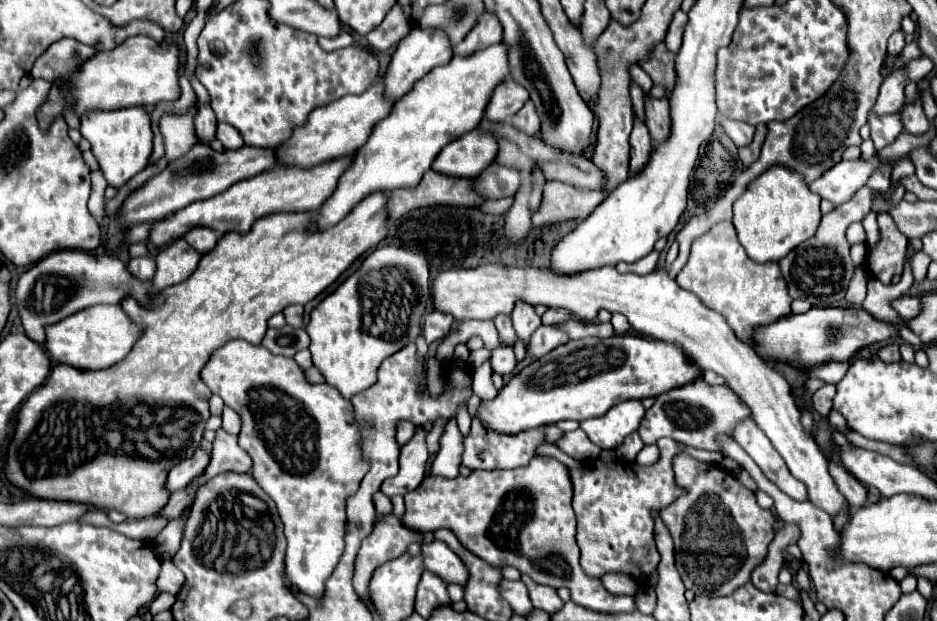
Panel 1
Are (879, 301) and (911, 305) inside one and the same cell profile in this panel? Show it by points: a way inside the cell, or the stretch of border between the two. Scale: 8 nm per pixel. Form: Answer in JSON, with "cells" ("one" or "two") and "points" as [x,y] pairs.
{"cells":"two","points":[[902,319],[901,316],[899,316],[899,314],[897,314],[897,312],[893,310],[891,302],[907,294]]}

